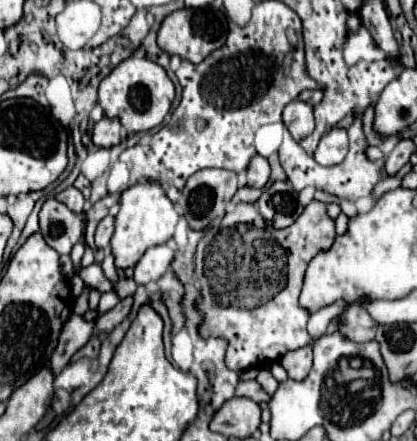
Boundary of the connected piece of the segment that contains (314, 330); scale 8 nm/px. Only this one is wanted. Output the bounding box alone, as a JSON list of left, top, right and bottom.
[308,300,346,342]

